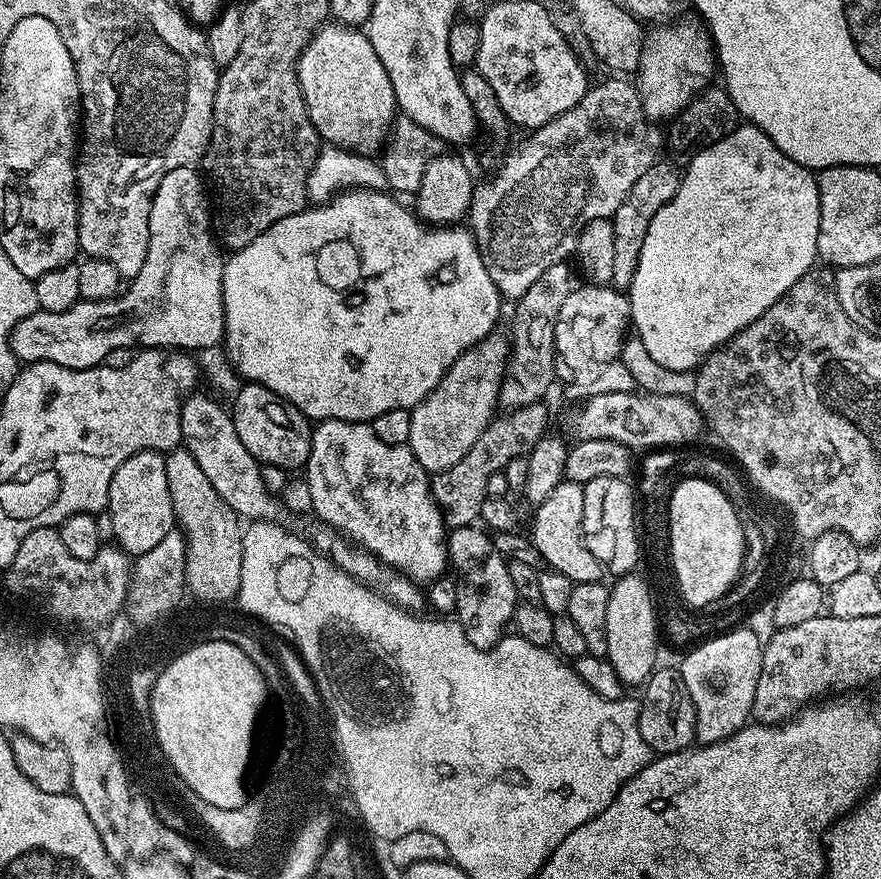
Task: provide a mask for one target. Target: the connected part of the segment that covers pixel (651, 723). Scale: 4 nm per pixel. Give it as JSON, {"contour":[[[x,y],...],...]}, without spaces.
{"contour":[[[657,667],[643,685],[644,697],[639,697],[640,717],[638,730],[642,730],[642,738],[652,748],[653,753],[686,752],[697,743],[696,711],[690,698],[690,690],[686,690],[686,682],[682,682],[682,674],[675,667]]]}

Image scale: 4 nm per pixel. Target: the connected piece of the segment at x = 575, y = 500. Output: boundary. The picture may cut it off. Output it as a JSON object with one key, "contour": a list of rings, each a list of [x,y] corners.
{"contour":[[[561,480],[558,486],[554,486],[550,498],[546,502],[535,505],[536,517],[532,520],[532,532],[530,539],[536,545],[541,561],[549,569],[558,574],[564,574],[572,580],[573,584],[582,582],[594,582],[600,580],[602,565],[594,558],[584,544],[584,531],[582,530],[582,494],[583,484]]]}

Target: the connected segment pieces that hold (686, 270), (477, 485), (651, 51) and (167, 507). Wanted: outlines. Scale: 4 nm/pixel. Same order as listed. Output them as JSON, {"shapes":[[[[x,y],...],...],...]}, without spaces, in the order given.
{"shapes":[[[[747,122],[741,123],[729,136],[723,136],[718,142],[697,152],[687,161],[687,164],[688,169],[683,169],[680,177],[678,194],[674,194],[674,198],[670,198],[670,202],[666,202],[666,206],[662,206],[658,214],[650,218],[650,230],[646,230],[646,242],[642,242],[642,254],[638,254],[638,266],[626,290],[631,316],[630,324],[633,329],[636,327],[635,335],[640,338],[646,353],[667,370],[685,374],[699,369],[704,360],[721,344],[734,339],[743,328],[762,318],[762,314],[766,314],[766,310],[770,310],[774,302],[778,302],[787,294],[794,286],[794,282],[798,282],[811,270],[818,260],[819,232],[819,186],[813,169],[803,168],[782,150],[778,150],[778,146],[774,146],[771,138],[760,128],[755,128]]],[[[544,402],[531,404],[497,415],[478,442],[466,450],[466,458],[462,458],[462,462],[454,462],[454,466],[431,477],[432,497],[440,507],[449,529],[475,525],[480,520],[482,502],[489,496],[490,474],[502,472],[507,464],[514,462],[514,458],[527,457],[534,445],[549,431],[546,405]]],[[[696,18],[680,19],[653,27],[656,29],[645,35],[640,65],[634,72],[636,93],[640,95],[644,113],[653,122],[671,121],[713,83],[712,75],[718,72],[716,49],[707,27]]],[[[136,452],[118,470],[114,470],[114,478],[110,478],[108,491],[107,514],[113,523],[114,540],[119,547],[135,558],[146,554],[166,538],[174,530],[177,523],[172,505],[170,486],[166,486],[165,453]]]]}

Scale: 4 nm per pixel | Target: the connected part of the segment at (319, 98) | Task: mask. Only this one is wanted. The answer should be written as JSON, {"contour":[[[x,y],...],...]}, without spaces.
{"contour":[[[335,22],[325,23],[302,50],[296,61],[296,73],[302,98],[306,102],[306,114],[310,114],[310,122],[314,122],[321,141],[360,156],[372,156],[383,149],[392,130],[392,121],[398,115],[396,95],[386,74],[386,66],[382,66],[378,54],[374,54],[374,46],[370,46],[367,35],[360,28],[345,28],[343,24]]]}

